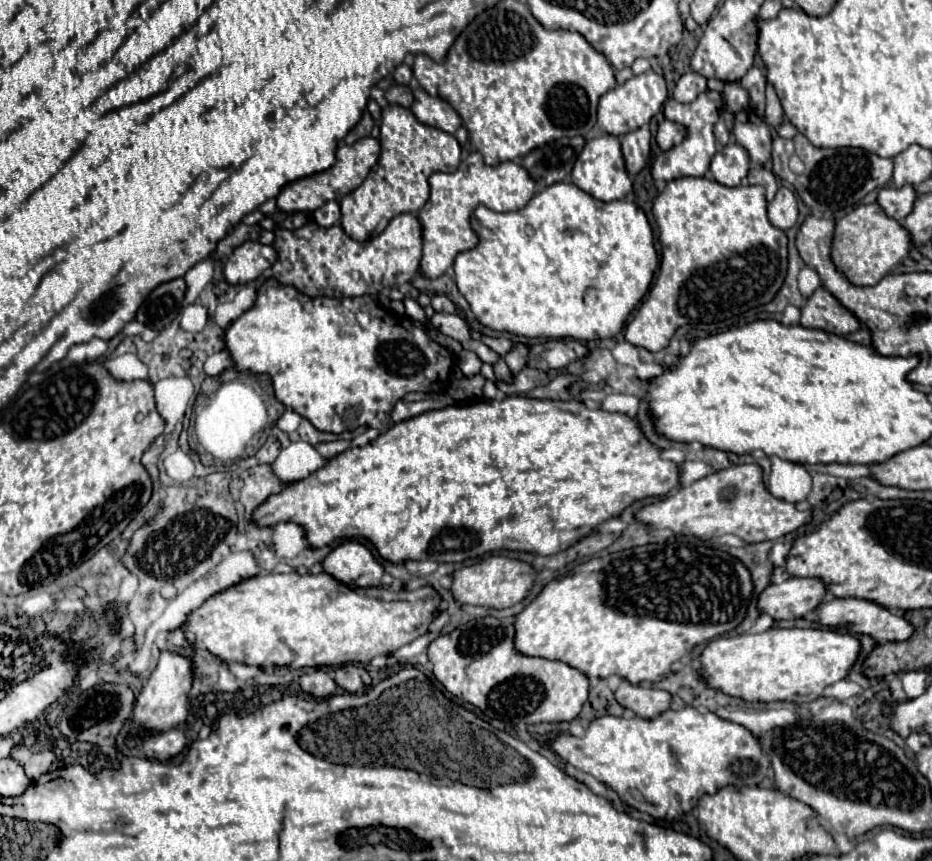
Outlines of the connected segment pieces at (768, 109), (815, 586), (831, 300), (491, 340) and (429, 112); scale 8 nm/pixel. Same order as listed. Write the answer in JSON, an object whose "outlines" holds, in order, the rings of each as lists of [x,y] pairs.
{"outlines":[[[[767,85],[767,101],[765,101],[765,121],[771,125],[771,127],[779,127],[783,123],[783,109],[781,109],[781,103],[775,95],[775,89],[771,85]]],[[[772,562],[774,571],[771,585],[757,597],[757,607],[773,619],[797,619],[813,611],[825,597],[825,585],[819,579],[791,577],[785,570],[785,562]]],[[[823,287],[815,289],[815,293],[801,307],[801,325],[835,335],[847,335],[859,329],[855,315],[841,307],[841,303]]],[[[471,331],[471,335],[477,339],[477,341],[481,341],[481,343],[485,343],[487,347],[491,347],[495,353],[499,353],[501,357],[505,357],[505,353],[511,349],[511,339],[507,339],[507,337],[489,337],[489,335],[483,335],[483,333],[477,333],[477,331]]],[[[415,89],[413,95],[415,95],[415,103],[411,111],[421,123],[441,129],[445,133],[455,133],[461,127],[461,117],[447,101],[439,97],[431,97],[423,89]]]]}

